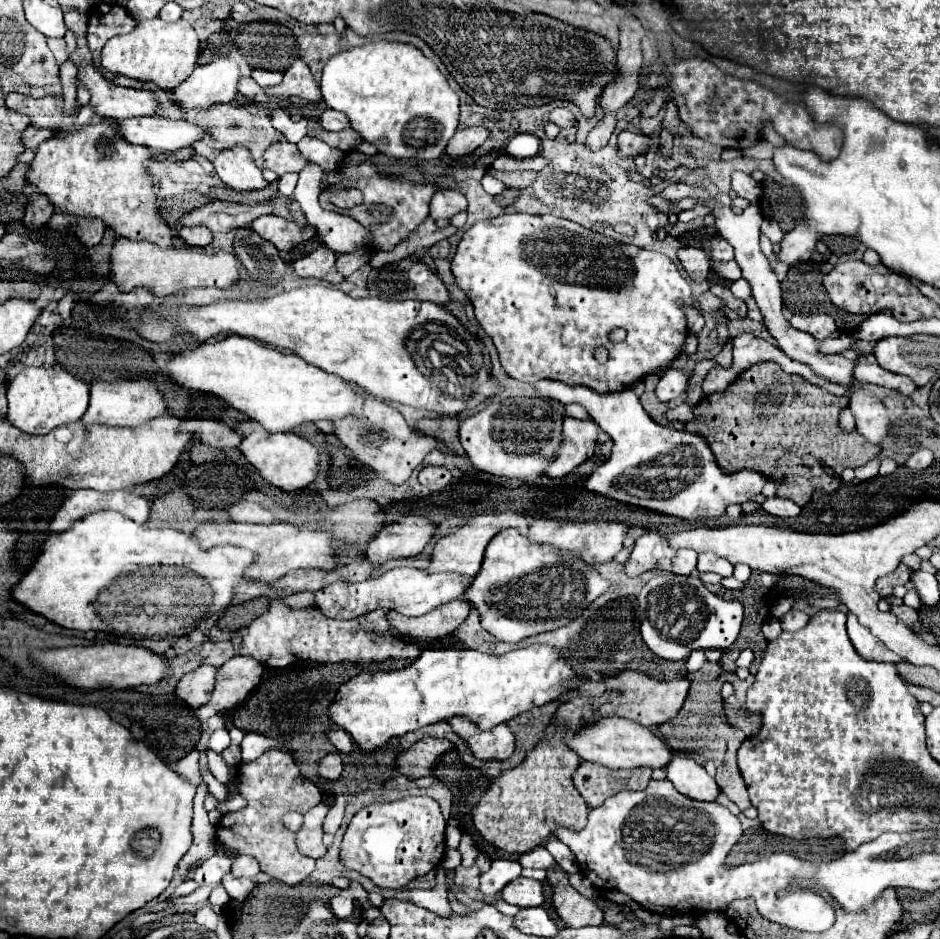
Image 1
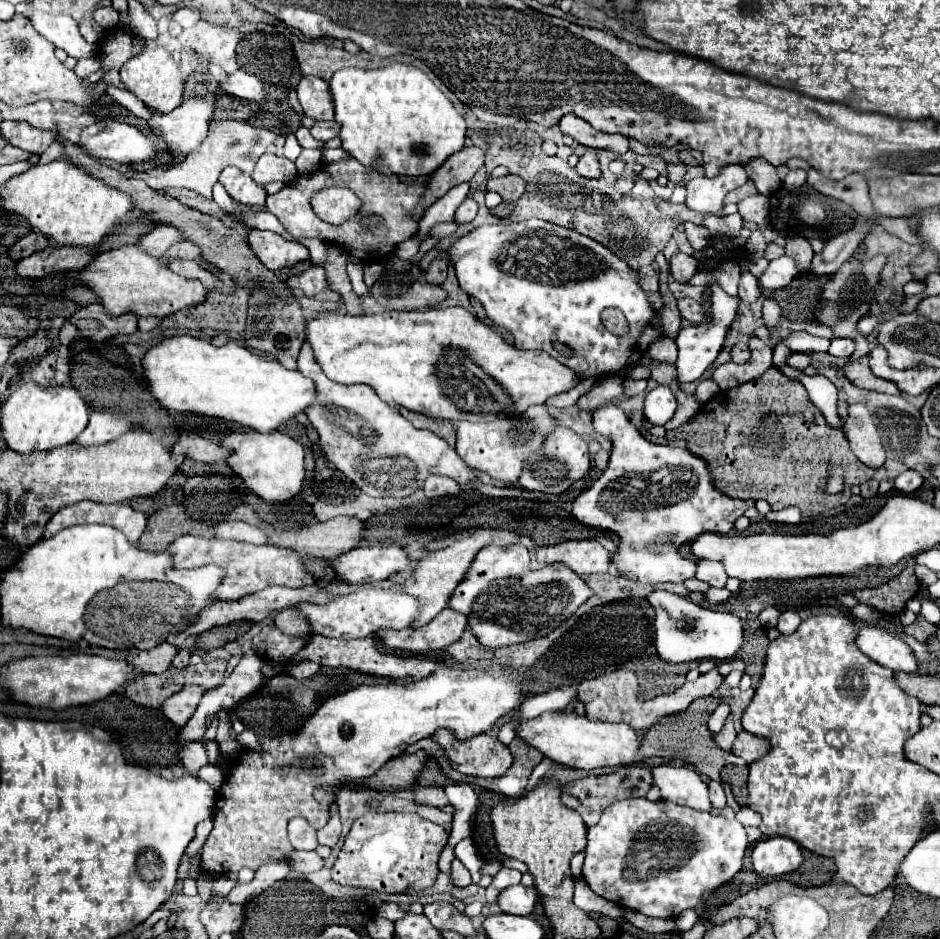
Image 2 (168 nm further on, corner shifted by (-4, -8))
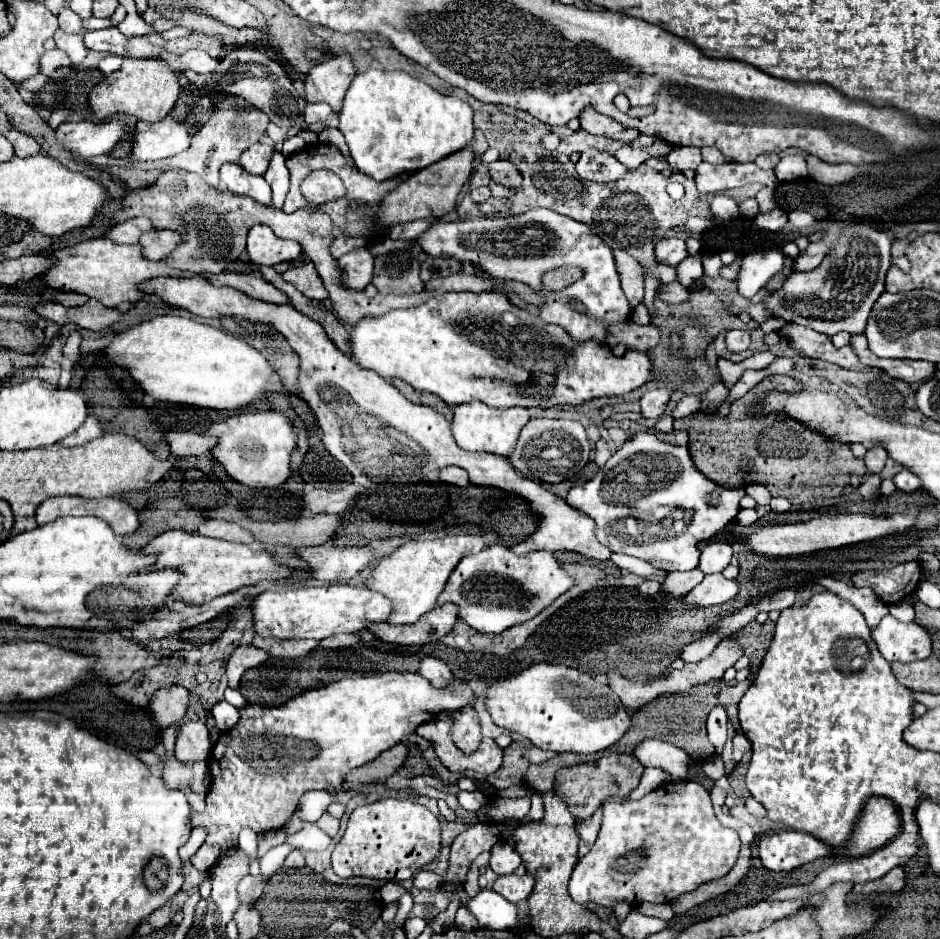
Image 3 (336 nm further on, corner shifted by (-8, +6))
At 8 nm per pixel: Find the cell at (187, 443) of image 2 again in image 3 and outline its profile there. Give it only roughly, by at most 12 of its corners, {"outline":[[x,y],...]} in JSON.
{"outline":[[170,431],[162,437],[174,457],[202,455],[216,437]]}

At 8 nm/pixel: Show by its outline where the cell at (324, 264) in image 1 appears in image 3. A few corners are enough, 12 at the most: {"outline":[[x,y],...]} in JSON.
{"outline":[[312,263],[282,275],[302,295],[324,301],[328,291]]}

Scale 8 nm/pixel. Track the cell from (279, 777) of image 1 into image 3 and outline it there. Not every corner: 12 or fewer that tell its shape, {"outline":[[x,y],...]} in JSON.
{"outline":[[380,673],[246,705],[208,759],[206,873],[432,715],[460,679]]}

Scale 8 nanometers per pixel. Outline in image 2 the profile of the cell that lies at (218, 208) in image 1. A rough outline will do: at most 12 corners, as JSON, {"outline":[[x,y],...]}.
{"outline":[[158,225],[138,241],[148,255],[162,257],[186,239],[174,225]]}

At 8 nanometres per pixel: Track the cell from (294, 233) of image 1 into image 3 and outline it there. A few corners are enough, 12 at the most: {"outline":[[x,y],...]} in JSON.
{"outline":[[254,225],[246,253],[254,265],[274,267],[296,259],[296,241],[278,239],[270,227]]}

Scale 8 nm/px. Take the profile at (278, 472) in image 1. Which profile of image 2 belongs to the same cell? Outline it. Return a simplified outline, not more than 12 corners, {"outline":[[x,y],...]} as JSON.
{"outline":[[280,431],[230,433],[228,465],[264,501],[306,477],[304,447]]}

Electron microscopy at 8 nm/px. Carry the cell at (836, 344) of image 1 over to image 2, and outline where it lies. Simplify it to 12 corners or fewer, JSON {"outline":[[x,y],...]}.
{"outline":[[794,353],[788,365],[804,371],[810,365],[810,355]]}

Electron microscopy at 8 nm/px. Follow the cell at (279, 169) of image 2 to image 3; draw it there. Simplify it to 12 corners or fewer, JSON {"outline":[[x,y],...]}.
{"outline":[[248,147],[238,163],[252,175],[262,175],[274,147]]}

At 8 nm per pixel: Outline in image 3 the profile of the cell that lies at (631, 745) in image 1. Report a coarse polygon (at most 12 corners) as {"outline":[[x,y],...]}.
{"outline":[[564,665],[488,685],[492,721],[544,751],[598,753],[630,727]]}

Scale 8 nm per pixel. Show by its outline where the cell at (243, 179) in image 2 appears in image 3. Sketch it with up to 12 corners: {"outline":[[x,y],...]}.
{"outline":[[238,163],[220,169],[220,181],[236,195],[270,205],[270,185]]}

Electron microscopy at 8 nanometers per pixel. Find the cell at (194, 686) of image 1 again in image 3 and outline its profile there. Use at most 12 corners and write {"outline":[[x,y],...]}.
{"outline":[[180,685],[158,689],[150,713],[160,729],[180,723],[188,691]]}

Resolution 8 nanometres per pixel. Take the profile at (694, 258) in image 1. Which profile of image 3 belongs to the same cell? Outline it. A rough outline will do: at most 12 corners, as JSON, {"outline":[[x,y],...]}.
{"outline":[[678,237],[654,247],[658,263],[676,267],[688,253]]}

